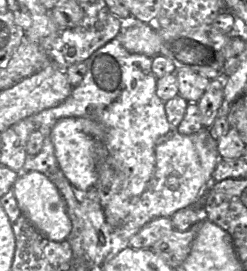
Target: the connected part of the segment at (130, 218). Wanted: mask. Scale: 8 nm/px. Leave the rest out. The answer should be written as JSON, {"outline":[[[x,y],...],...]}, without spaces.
{"outline":[[[116,38],[96,50],[84,63],[86,72],[83,80],[78,86],[72,88],[68,98],[60,105],[45,109],[29,118],[33,120],[45,139],[38,154],[26,157],[22,172],[41,172],[55,184],[56,172],[60,169],[50,138],[51,128],[60,119],[71,117],[89,118],[100,123],[105,130],[103,146],[116,160],[116,170],[118,177],[121,178],[121,185],[112,186],[109,191],[92,188],[87,192],[79,192],[75,189],[75,197],[77,201],[83,198],[93,198],[101,204],[106,222],[110,227],[115,250],[117,247],[128,245],[129,239],[152,219],[171,218],[177,211],[194,206],[199,198],[200,190],[203,191],[203,186],[212,183],[213,172],[220,155],[217,140],[207,128],[192,135],[183,135],[168,122],[165,102],[156,94],[158,78],[152,72],[152,58],[129,53]]]}

